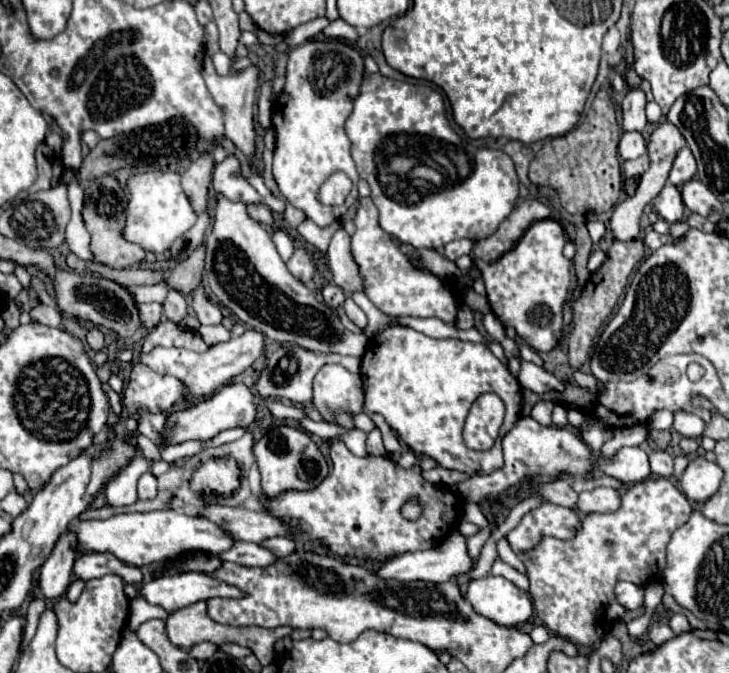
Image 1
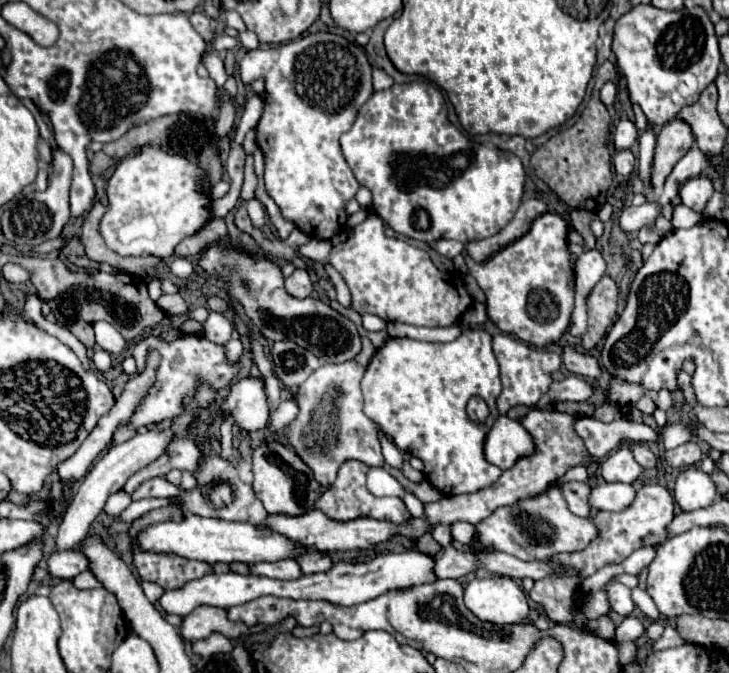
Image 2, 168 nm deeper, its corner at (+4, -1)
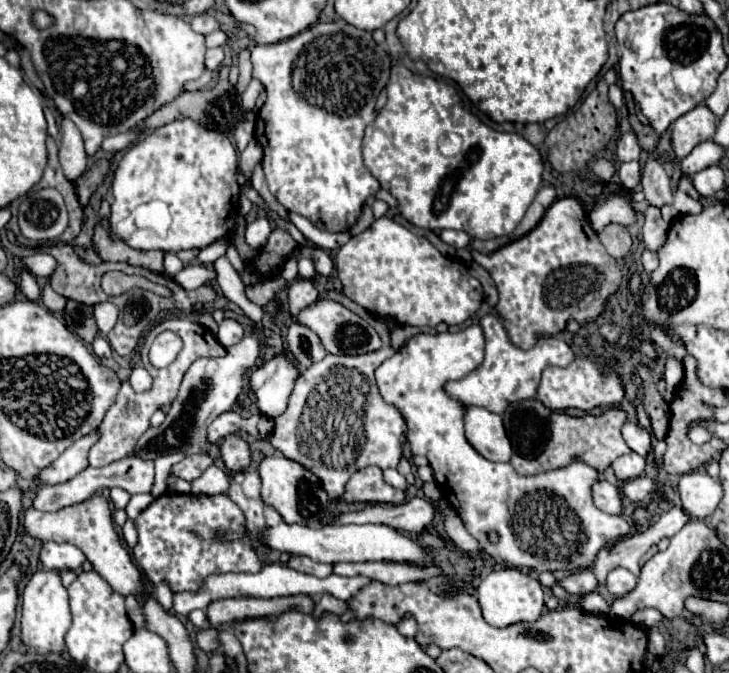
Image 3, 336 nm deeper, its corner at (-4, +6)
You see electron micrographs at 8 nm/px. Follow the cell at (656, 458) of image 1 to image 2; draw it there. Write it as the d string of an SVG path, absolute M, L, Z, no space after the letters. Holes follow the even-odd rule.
M635 444L635 446L631 446L631 450L633 450L635 460L637 460L643 468L655 468L655 466L657 466L657 456L649 450L649 446L645 446L645 444Z

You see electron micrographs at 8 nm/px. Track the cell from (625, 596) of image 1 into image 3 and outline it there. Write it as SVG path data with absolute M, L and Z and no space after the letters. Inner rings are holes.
M613 569L607 575L607 589L615 597L627 595L631 589L635 589L635 585L637 585L637 577L627 569Z

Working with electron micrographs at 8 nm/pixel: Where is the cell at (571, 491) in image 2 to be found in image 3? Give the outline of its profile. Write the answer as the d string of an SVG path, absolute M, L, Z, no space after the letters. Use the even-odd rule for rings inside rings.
M597 481L593 485L593 501L601 511L609 515L623 515L623 495L619 487L607 481Z

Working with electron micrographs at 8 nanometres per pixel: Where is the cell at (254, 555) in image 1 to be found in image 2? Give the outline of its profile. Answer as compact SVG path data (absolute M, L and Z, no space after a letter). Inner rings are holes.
M295 560L249 564L249 570L255 576L267 576L267 578L277 578L277 580L295 580L301 576L301 568Z

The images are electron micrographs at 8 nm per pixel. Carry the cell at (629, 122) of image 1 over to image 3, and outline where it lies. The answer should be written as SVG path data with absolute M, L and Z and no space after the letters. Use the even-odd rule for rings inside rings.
M633 131L621 135L621 139L617 141L617 159L621 163L625 161L637 161L641 155L641 147L637 143L637 135Z

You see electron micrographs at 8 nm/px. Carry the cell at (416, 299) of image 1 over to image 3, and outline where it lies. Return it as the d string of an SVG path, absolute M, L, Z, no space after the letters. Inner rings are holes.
M387 217L377 219L369 229L351 237L345 245L341 245L335 257L335 269L337 269L337 279L343 285L343 293L351 301L361 305L373 317L389 319L395 321L397 325L413 325L413 327L423 327L423 325L437 327L439 323L459 325L471 315L475 315L475 311L481 307L483 301L481 283L469 273L469 269L463 263L443 257L425 237L411 233L407 227Z

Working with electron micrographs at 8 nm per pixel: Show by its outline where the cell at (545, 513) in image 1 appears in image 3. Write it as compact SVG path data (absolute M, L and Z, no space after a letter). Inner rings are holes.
M477 323L471 325L471 327L467 327L467 329L463 329L463 331L459 331L459 333L439 333L439 335L425 335L425 333L421 333L421 335L411 337L411 339L407 341L405 347L401 347L393 357L389 357L385 363L381 363L379 369L375 371L375 379L377 379L381 397L383 397L387 403L395 405L395 407L401 411L401 415L405 417L405 423L407 423L407 441L409 441L409 435L411 435L411 453L423 453L423 455L429 459L429 463L431 463L431 467L433 467L433 473L435 473L437 485L439 485L439 479L445 479L445 485L447 485L447 489L449 489L449 495L447 495L445 499L447 499L449 505L455 509L455 513L457 513L459 519L463 521L465 529L479 541L479 547L481 547L483 553L487 553L487 555L491 555L491 557L495 557L495 559L503 559L509 567L529 567L529 569L535 569L537 573L541 573L541 571L555 571L555 569L585 571L585 569L589 569L589 567L595 563L595 553L599 553L599 549L603 549L607 543L613 543L613 541L617 541L617 539L629 535L631 525L629 525L623 517L615 517L615 515L603 513L603 511L599 511L599 509L595 507L593 497L591 497L591 487L593 487L593 483L597 481L597 475L599 475L595 467L591 467L591 465L587 465L587 463L583 463L583 461L573 461L571 465L565 465L565 467L559 467L559 469L549 469L549 471L543 471L543 473L537 473L537 475L527 475L527 477L523 477L523 475L519 475L509 463L493 463L493 461L483 459L483 457L467 443L467 439L465 439L465 435L463 435L463 413L465 413L465 405L461 405L459 401L451 399L451 397L443 391L443 383L445 383L445 381L451 381L451 379L453 379L453 381L463 379L465 375L469 375L471 371L475 371L475 369L481 365L481 361L483 361L483 353L485 353L485 337L483 337L483 331L481 331L481 327L479 327ZM491 529L495 529L495 531L499 533L499 543L497 543L497 545L491 545L491 543L487 541L487 531L491 531Z

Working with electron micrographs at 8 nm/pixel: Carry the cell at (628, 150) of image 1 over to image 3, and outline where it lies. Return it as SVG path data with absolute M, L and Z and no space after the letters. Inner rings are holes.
M631 161L631 163L623 163L619 167L619 177L621 177L621 183L625 189L633 191L637 185L639 185L639 179L641 179L641 173L639 173L639 163L637 161Z

